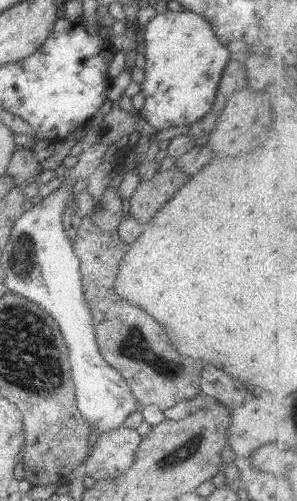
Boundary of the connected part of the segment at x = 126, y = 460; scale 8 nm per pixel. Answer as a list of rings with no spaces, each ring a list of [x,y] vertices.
[[[126,427],[99,435],[84,462],[85,474],[96,481],[124,475],[134,462],[141,439],[136,429]]]

